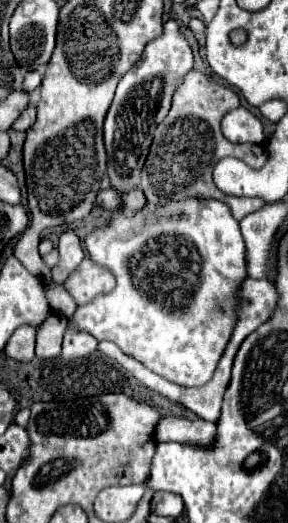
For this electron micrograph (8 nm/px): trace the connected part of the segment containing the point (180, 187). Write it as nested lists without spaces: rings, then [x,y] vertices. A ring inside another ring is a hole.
[[[189,71],[179,85],[179,89],[173,95],[173,105],[163,119],[163,123],[157,125],[157,131],[153,135],[151,151],[147,155],[143,173],[141,173],[141,189],[147,197],[147,201],[157,203],[157,199],[183,199],[189,195],[195,197],[215,197],[225,201],[235,219],[243,219],[245,215],[261,209],[265,201],[257,197],[235,197],[219,191],[213,183],[211,171],[213,165],[223,157],[239,157],[245,161],[251,169],[261,169],[267,161],[267,151],[261,147],[261,161],[257,155],[257,145],[253,143],[231,143],[221,133],[221,119],[227,111],[239,107],[239,97],[225,85],[211,81],[207,75],[199,71]]]

